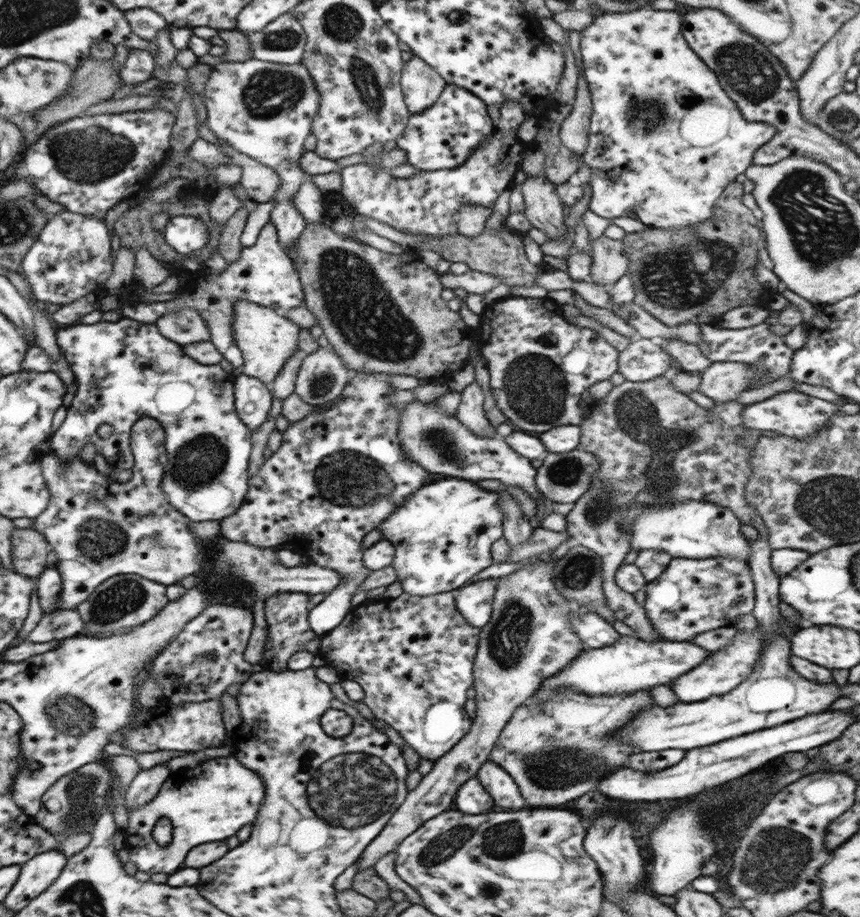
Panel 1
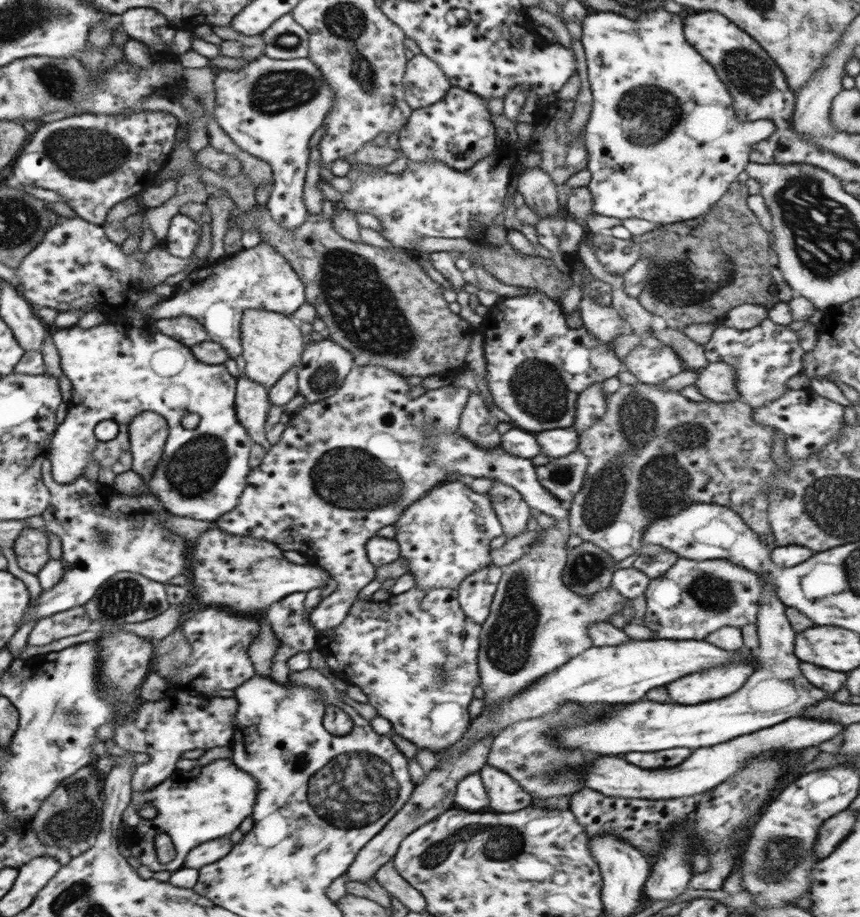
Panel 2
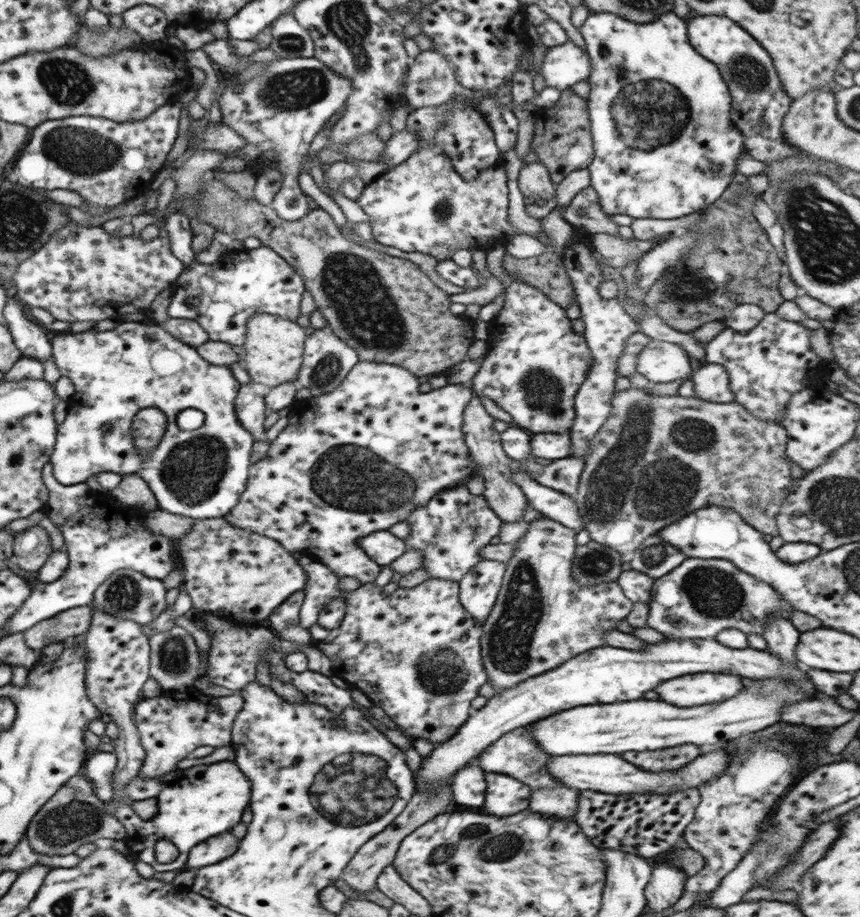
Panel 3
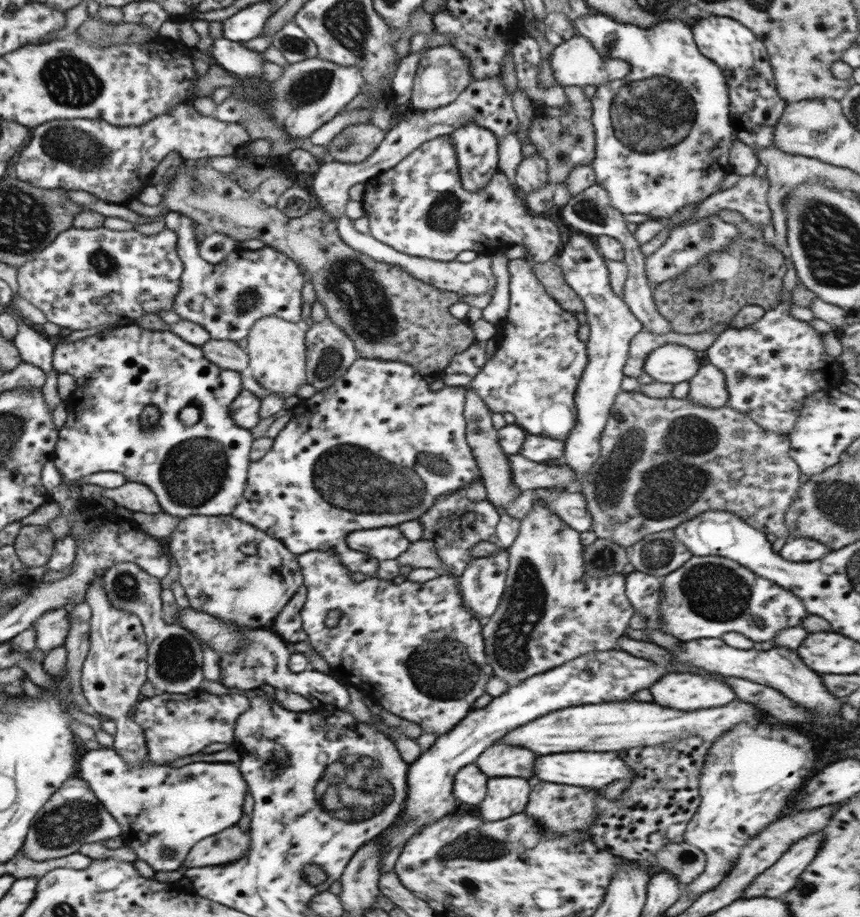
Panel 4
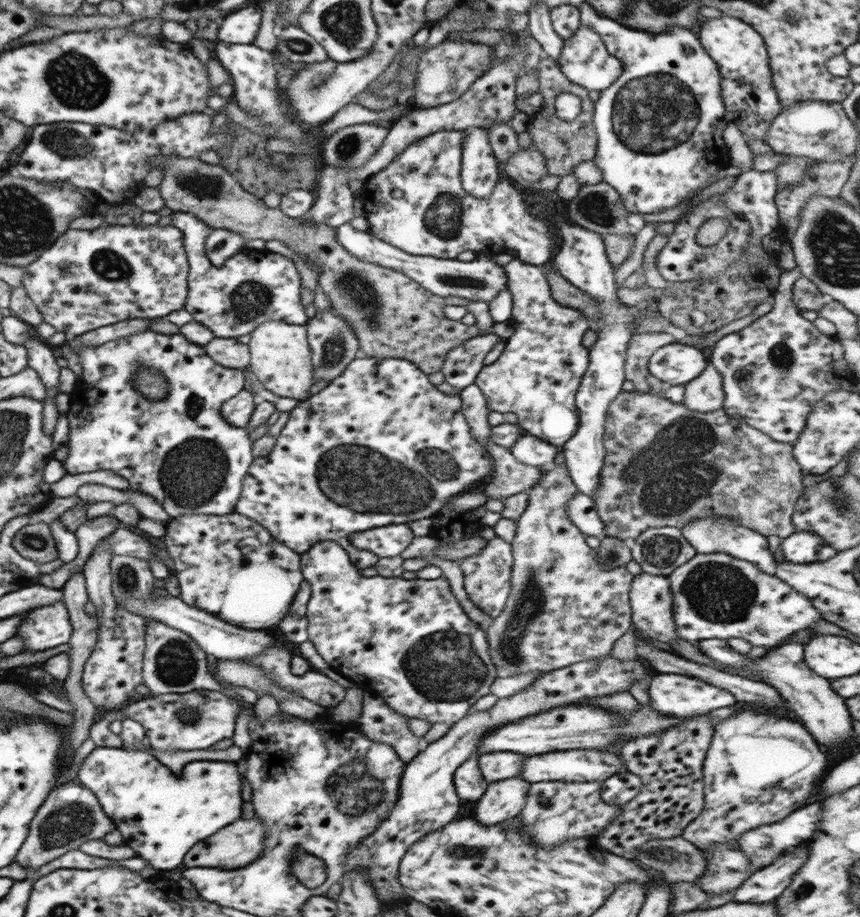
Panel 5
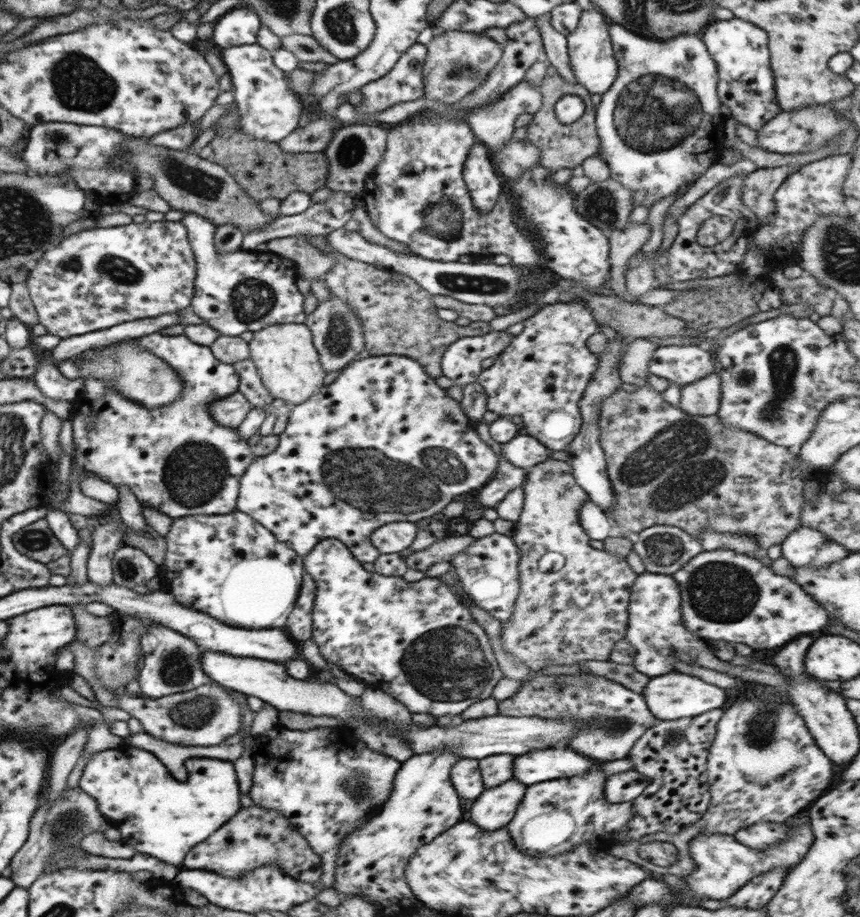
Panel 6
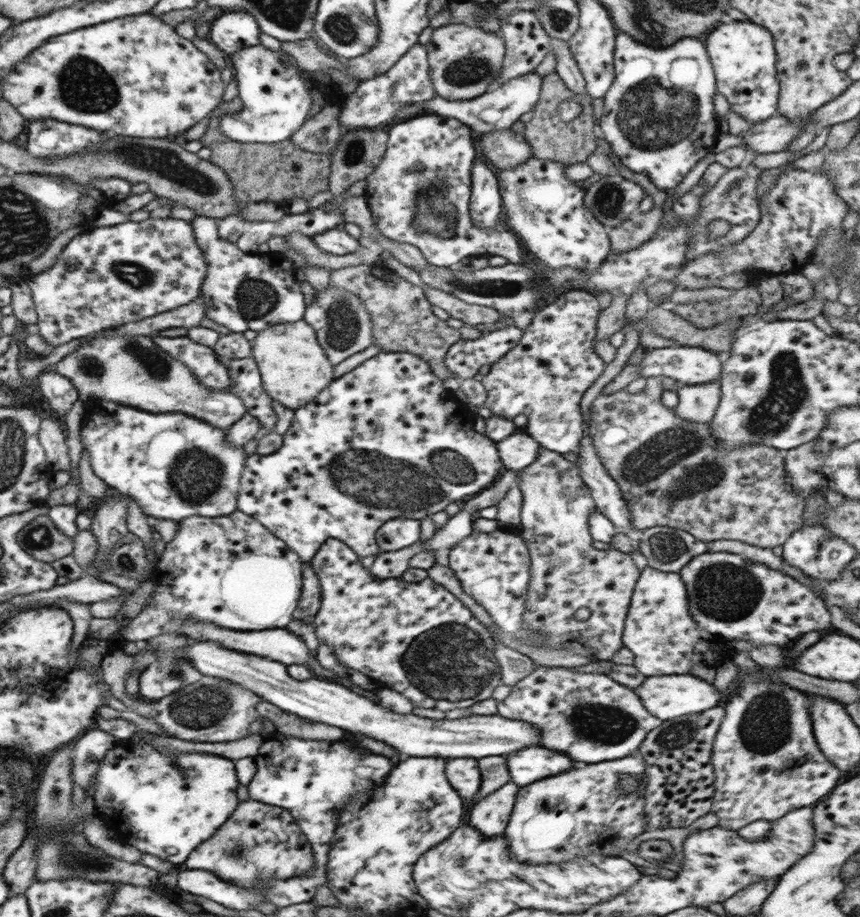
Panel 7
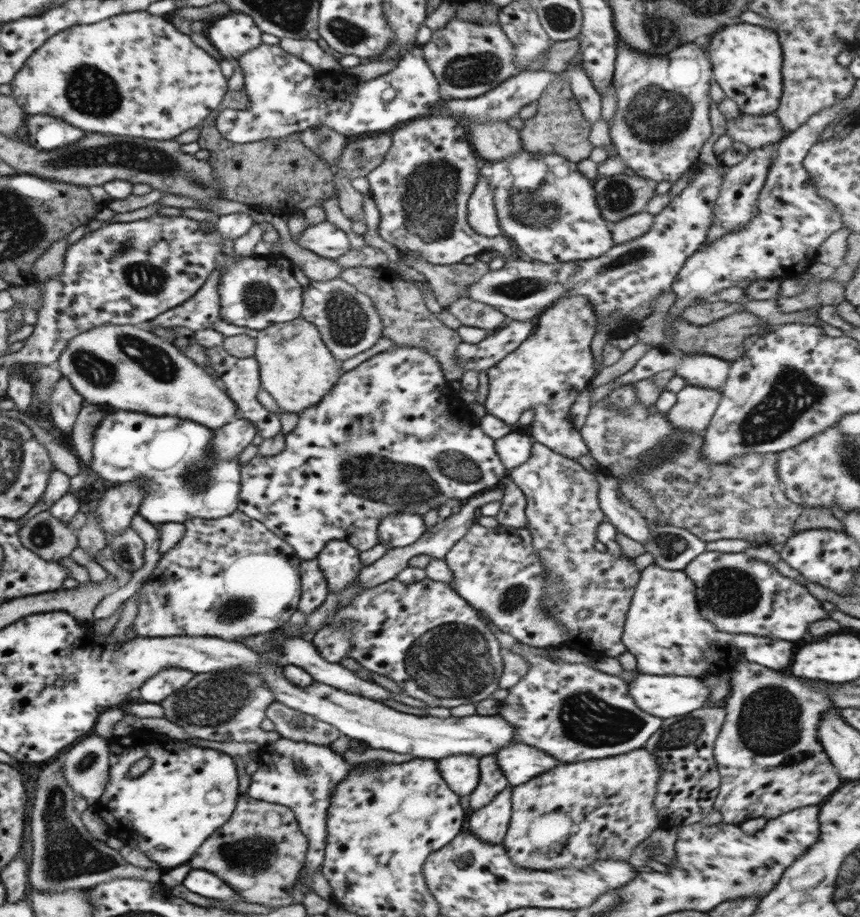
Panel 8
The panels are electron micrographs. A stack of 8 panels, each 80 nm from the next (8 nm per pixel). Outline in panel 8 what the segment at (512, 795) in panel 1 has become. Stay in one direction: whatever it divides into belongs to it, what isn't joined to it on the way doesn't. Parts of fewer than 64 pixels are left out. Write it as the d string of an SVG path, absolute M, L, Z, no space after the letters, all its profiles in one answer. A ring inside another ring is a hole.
M509 784L485 807L475 810L468 820L466 829L486 844L503 844L511 819L512 791L513 787Z

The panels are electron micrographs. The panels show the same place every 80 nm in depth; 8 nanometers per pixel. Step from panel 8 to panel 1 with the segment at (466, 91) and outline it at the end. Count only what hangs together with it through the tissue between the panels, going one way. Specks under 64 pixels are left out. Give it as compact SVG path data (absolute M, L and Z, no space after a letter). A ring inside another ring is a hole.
M417 56L404 63L399 83L411 115L420 114L430 108L446 84L433 66Z

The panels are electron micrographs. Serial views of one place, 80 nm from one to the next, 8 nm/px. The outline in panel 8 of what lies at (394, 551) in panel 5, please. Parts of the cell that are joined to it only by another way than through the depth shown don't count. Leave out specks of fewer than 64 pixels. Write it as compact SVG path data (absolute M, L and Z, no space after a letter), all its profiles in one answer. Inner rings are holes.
M398 513L386 516L377 528L378 540L386 548L402 548L416 542L427 531L423 516Z

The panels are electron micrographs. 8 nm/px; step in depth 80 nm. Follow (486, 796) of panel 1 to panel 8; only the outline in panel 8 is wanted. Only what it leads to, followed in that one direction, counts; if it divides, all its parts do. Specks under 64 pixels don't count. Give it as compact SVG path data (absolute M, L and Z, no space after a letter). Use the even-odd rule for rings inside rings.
M472 755L447 756L436 760L441 777L456 794L472 794L478 786L479 758Z

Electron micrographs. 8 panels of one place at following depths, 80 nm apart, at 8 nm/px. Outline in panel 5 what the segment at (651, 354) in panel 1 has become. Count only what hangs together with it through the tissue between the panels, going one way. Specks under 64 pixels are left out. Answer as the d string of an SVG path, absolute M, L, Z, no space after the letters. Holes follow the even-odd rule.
M671 343L657 348L650 357L648 369L650 375L670 386L694 380L708 364L702 349L683 343Z

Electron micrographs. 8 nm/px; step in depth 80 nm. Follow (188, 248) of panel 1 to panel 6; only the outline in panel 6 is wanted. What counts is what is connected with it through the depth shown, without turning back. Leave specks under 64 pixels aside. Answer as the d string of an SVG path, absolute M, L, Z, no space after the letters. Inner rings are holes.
M186 213L179 221L186 227L197 260L197 277L189 310L202 318L206 325L224 336L240 336L244 332L255 333L274 323L305 322L304 295L296 287L298 272L293 260L271 251L241 249L217 252L213 241L217 225L194 213Z

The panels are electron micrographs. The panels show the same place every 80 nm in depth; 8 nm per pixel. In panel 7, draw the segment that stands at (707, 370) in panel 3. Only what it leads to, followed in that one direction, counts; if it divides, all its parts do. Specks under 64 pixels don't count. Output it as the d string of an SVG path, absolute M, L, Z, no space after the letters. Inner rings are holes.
M721 382L683 385L677 392L678 405L674 414L688 422L710 424L721 400Z

